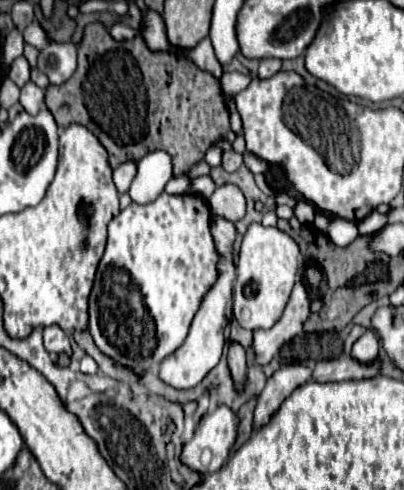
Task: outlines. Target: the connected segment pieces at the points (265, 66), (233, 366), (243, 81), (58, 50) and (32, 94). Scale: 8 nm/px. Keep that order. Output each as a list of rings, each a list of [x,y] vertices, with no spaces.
[[[262,59],[262,61],[260,61],[258,77],[260,77],[260,79],[270,79],[270,77],[276,75],[280,69],[282,69],[282,61],[280,61],[280,59]]]
[[[238,341],[230,343],[230,349],[228,349],[228,367],[232,371],[232,377],[234,377],[236,385],[242,387],[244,377],[246,377],[246,353],[244,353],[244,347]]]
[[[224,73],[220,83],[222,83],[222,91],[226,95],[236,95],[240,91],[244,91],[250,85],[252,77],[250,75],[242,75],[242,73]]]
[[[46,43],[40,49],[38,69],[48,75],[52,85],[66,83],[78,67],[74,43]]]
[[[32,81],[26,83],[22,87],[22,93],[20,93],[20,105],[30,115],[36,115],[42,109],[42,105],[44,105],[44,89],[40,89],[38,85],[34,85]]]

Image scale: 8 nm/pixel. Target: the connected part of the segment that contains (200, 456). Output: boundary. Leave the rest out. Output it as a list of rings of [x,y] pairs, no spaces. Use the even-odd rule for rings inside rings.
[[[226,405],[212,409],[200,419],[190,443],[184,445],[182,463],[198,473],[220,471],[236,443],[238,429],[240,417],[236,411]]]

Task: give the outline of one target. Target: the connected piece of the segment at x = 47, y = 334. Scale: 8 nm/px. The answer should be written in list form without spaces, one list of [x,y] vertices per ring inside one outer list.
[[[46,327],[44,329],[44,347],[50,355],[68,353],[70,351],[70,339],[60,327]]]

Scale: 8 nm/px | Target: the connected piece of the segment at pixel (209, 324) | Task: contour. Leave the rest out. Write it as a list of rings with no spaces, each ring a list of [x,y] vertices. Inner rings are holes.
[[[214,217],[210,231],[212,231],[214,247],[216,247],[218,257],[220,257],[218,279],[210,287],[206,297],[202,299],[200,309],[190,325],[190,333],[188,333],[186,341],[178,347],[178,351],[174,351],[174,355],[166,357],[160,365],[160,379],[176,389],[188,389],[188,387],[198,385],[206,377],[206,373],[218,365],[222,349],[224,349],[224,327],[226,327],[228,319],[232,317],[232,283],[236,281],[236,265],[234,265],[236,227],[232,221],[228,221],[224,217]]]

